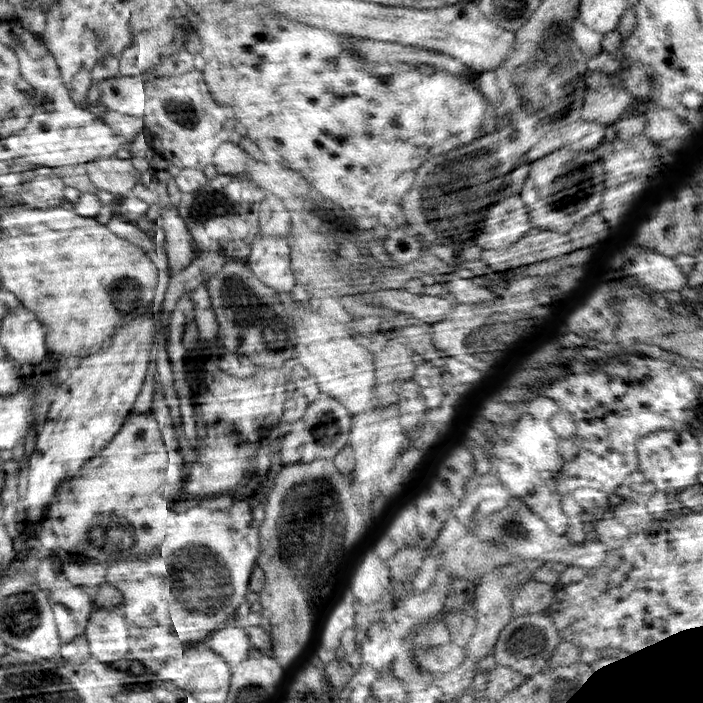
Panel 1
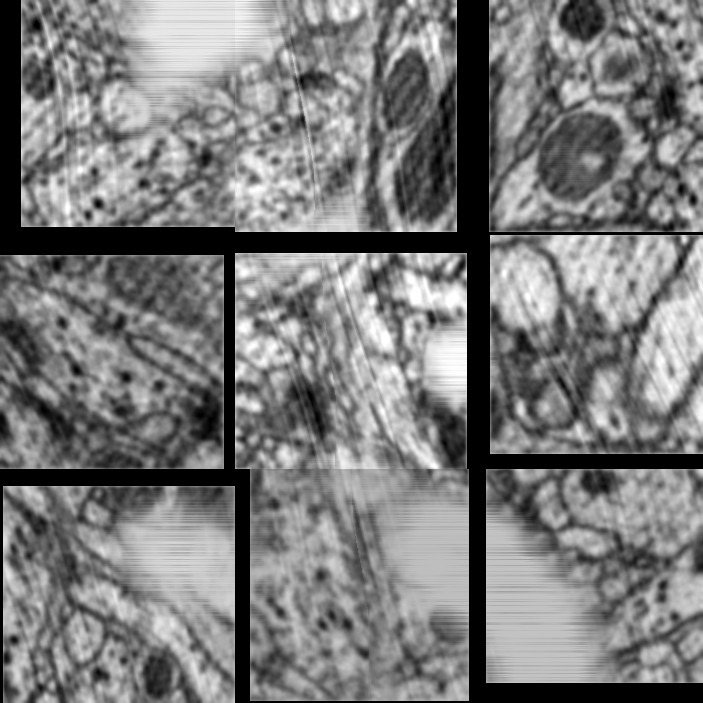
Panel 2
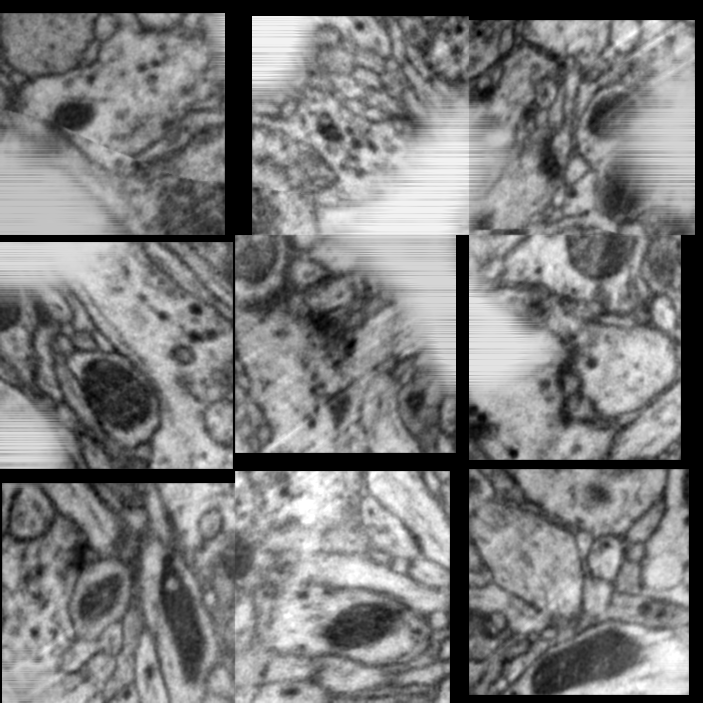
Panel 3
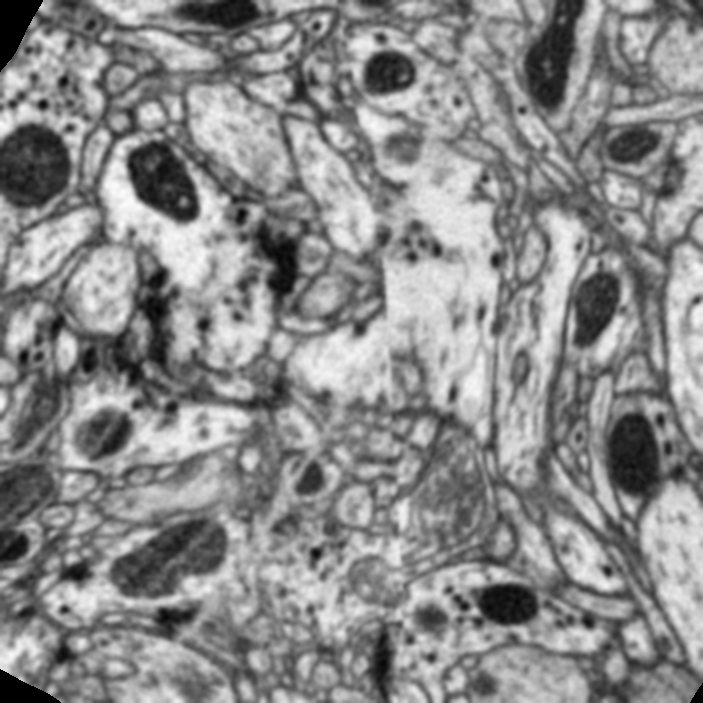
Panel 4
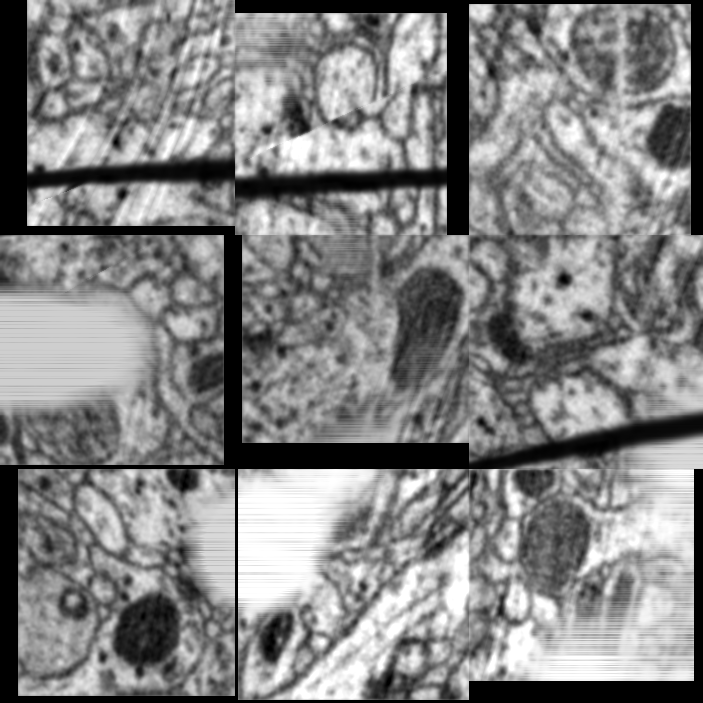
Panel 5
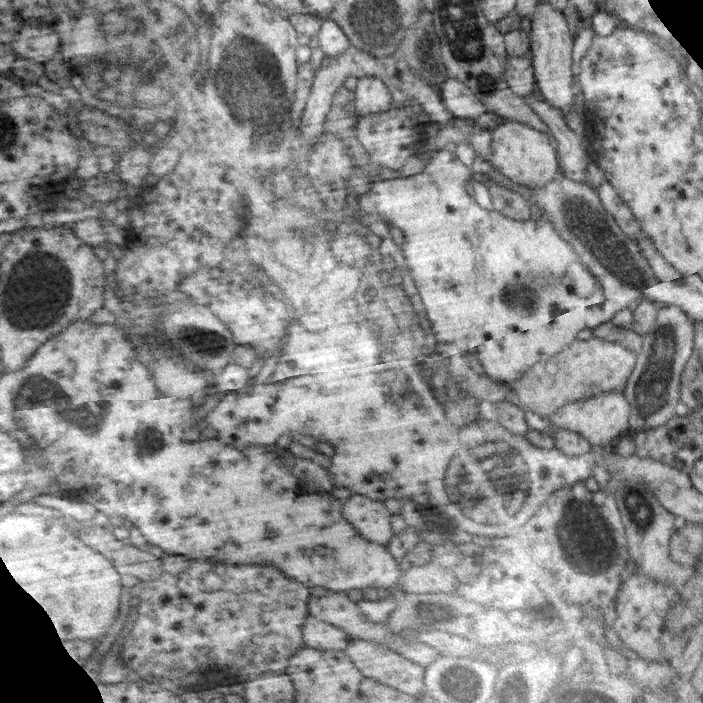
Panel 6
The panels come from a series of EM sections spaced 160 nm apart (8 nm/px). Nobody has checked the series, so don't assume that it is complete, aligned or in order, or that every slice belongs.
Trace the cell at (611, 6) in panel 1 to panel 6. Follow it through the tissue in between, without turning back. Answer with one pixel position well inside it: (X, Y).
(269, 695)

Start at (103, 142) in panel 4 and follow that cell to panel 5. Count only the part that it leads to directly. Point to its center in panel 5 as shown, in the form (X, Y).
(422, 151)

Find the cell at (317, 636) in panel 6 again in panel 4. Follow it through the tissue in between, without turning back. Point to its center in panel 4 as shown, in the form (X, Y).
(630, 224)

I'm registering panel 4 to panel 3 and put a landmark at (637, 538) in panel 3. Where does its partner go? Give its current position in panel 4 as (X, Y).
(99, 112)

